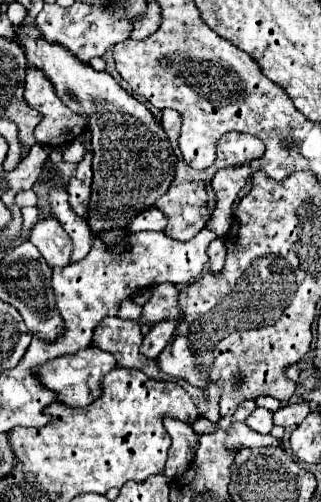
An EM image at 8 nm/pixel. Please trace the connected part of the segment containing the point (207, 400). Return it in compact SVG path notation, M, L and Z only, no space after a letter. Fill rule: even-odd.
M181 380L181 386L185 388L185 392L189 396L193 396L193 402L197 406L197 412L199 416L211 420L211 422L217 422L221 418L219 414L219 396L221 396L221 388L217 384L209 386L207 390L201 390L201 388L193 388L191 384L185 384L185 380Z

